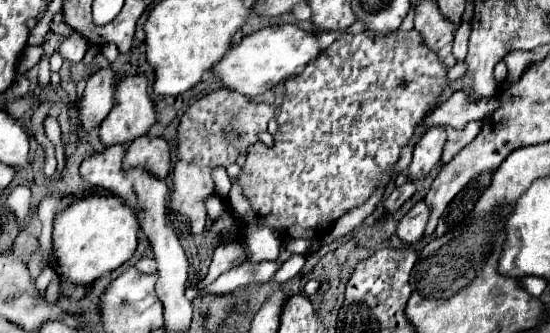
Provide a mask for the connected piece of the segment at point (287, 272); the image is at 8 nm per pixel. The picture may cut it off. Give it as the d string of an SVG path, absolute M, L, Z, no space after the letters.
M300 253L290 255L290 257L284 261L284 265L276 271L276 275L272 277L272 283L286 283L288 279L294 279L294 277L302 271L306 259L308 259L308 255L300 255Z

